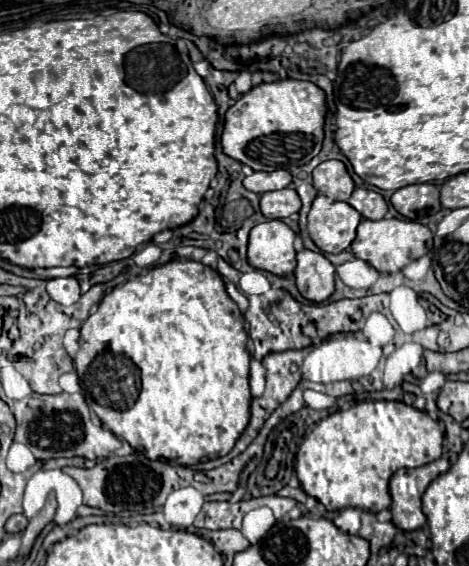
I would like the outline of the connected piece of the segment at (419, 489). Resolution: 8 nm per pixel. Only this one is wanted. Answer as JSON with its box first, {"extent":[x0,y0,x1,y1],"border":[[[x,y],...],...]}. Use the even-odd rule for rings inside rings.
{"extent":[390,455,450,531],"border":[[[448,455],[440,459],[416,467],[416,469],[400,469],[390,479],[390,495],[392,495],[392,523],[402,531],[414,531],[424,527],[426,517],[422,513],[422,495],[426,487],[442,473],[450,469]]]}

